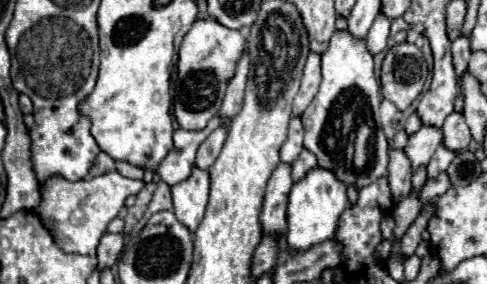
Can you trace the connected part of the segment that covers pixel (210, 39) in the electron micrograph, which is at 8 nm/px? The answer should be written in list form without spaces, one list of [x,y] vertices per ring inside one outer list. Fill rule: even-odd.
[[[198,19],[184,35],[174,79],[174,117],[182,129],[202,131],[206,123],[220,111],[226,85],[232,79],[236,61],[244,49],[246,39],[240,35],[240,31],[228,29],[216,19]]]

